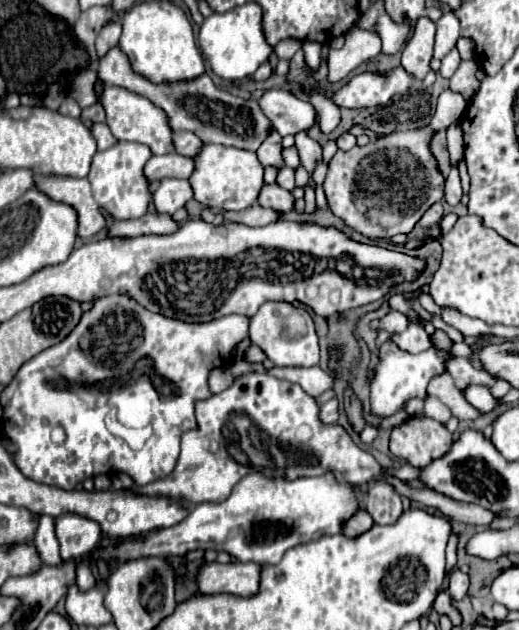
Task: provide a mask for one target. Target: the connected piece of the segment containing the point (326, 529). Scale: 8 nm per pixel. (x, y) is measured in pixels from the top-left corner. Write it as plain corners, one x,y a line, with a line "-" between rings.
263,473
247,475
231,493
229,499
225,499
219,505
203,503
197,505
179,525
159,529
157,533
143,533
143,541
129,539
121,543
119,547
105,547
97,549
95,557
117,557
119,561
127,559
139,559
139,557
165,557
165,555
183,555
185,551
195,549
217,549
227,551
239,561
255,561
261,565
277,565
287,549
293,549
297,545
305,545
309,541
315,541
323,535
335,535
343,533
343,525
365,507
365,491
361,485
355,483
339,483
333,473
325,473
321,477
297,477
297,479
285,479
285,477
263,477

